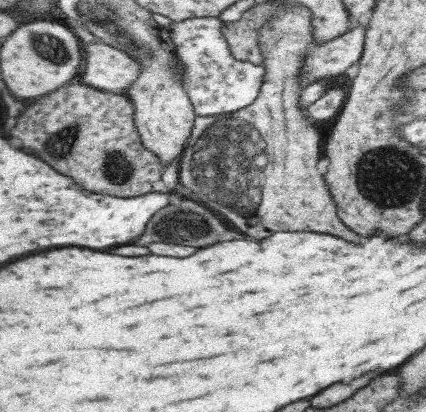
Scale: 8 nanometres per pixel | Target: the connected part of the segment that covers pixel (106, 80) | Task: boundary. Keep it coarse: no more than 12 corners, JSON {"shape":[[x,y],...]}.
{"shape":[[88,42],[79,83],[126,93],[142,63],[104,42]]}

